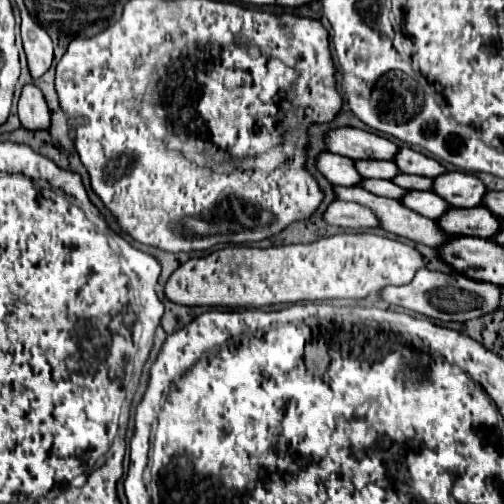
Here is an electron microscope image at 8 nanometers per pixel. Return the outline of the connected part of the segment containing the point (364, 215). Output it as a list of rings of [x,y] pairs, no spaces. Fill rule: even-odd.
[[[334,200],[326,208],[324,222],[348,230],[366,230],[378,226],[376,216],[366,206],[360,206],[356,202],[344,202],[344,200]]]

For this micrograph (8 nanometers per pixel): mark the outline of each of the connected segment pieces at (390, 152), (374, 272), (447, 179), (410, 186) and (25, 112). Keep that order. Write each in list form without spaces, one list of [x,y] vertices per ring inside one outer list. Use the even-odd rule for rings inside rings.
[[[352,126],[328,130],[324,142],[330,152],[352,160],[360,160],[360,158],[392,160],[394,154],[398,152],[398,146],[388,138]]]
[[[336,234],[310,244],[284,244],[272,248],[228,246],[182,264],[166,282],[164,294],[184,306],[260,308],[284,302],[366,298],[382,286],[408,284],[424,262],[420,254],[396,240],[378,234]]]
[[[444,172],[438,178],[434,178],[434,192],[440,198],[446,198],[450,206],[474,208],[480,206],[486,188],[474,174]]]
[[[398,174],[398,178],[392,178],[392,182],[402,186],[404,190],[432,190],[432,180],[426,178],[426,176]]]
[[[26,84],[22,88],[20,100],[18,100],[18,116],[22,126],[28,130],[42,130],[50,126],[50,112],[44,100],[44,94],[38,86]]]

